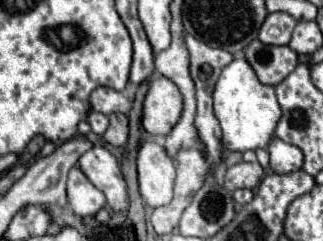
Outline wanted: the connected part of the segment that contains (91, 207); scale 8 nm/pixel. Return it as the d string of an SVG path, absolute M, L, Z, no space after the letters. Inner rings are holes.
M75 166L67 178L67 200L77 216L93 216L105 206L105 194L97 190Z

